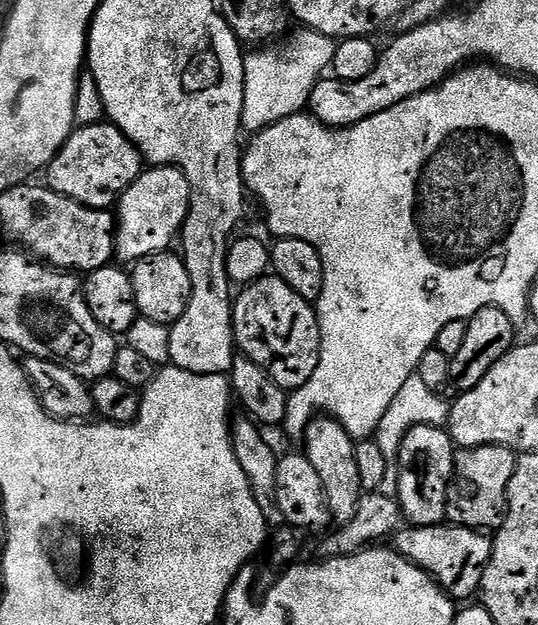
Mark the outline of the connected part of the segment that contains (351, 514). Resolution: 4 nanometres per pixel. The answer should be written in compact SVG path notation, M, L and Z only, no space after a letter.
M323 414L309 422L302 433L302 439L303 455L307 456L310 462L314 462L314 470L318 470L318 478L322 478L324 483L329 517L337 525L350 523L356 517L356 504L362 495L359 483L352 481L358 474L357 441L353 440L347 429L336 420Z

